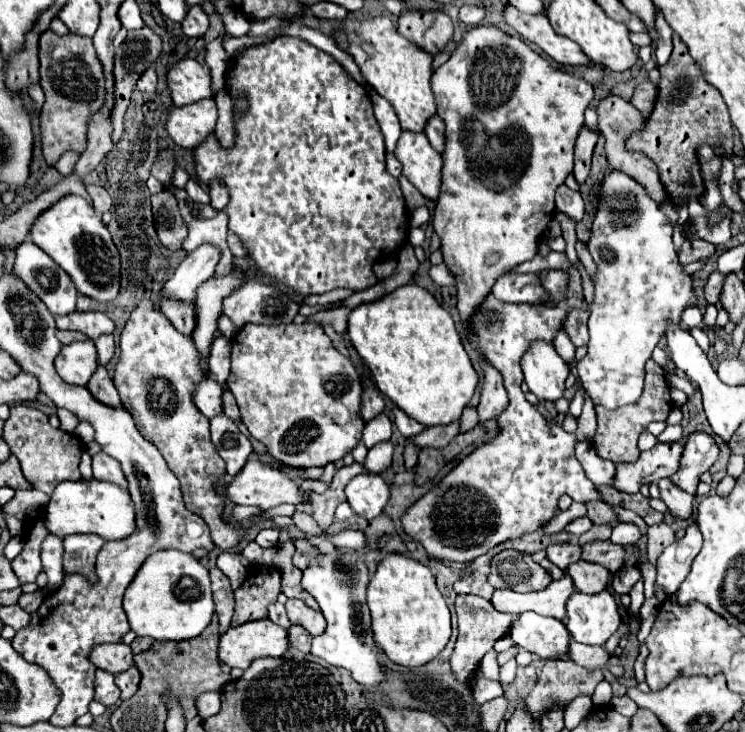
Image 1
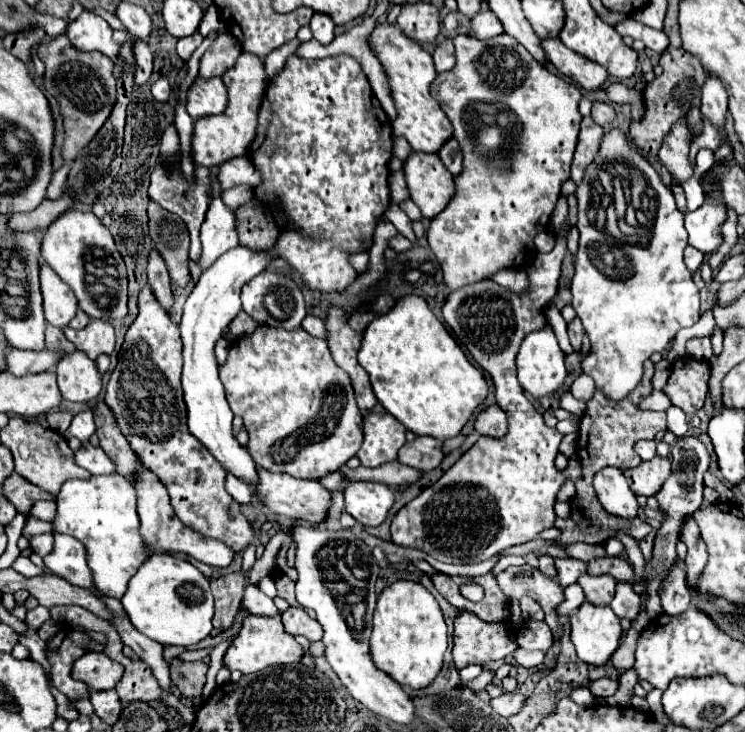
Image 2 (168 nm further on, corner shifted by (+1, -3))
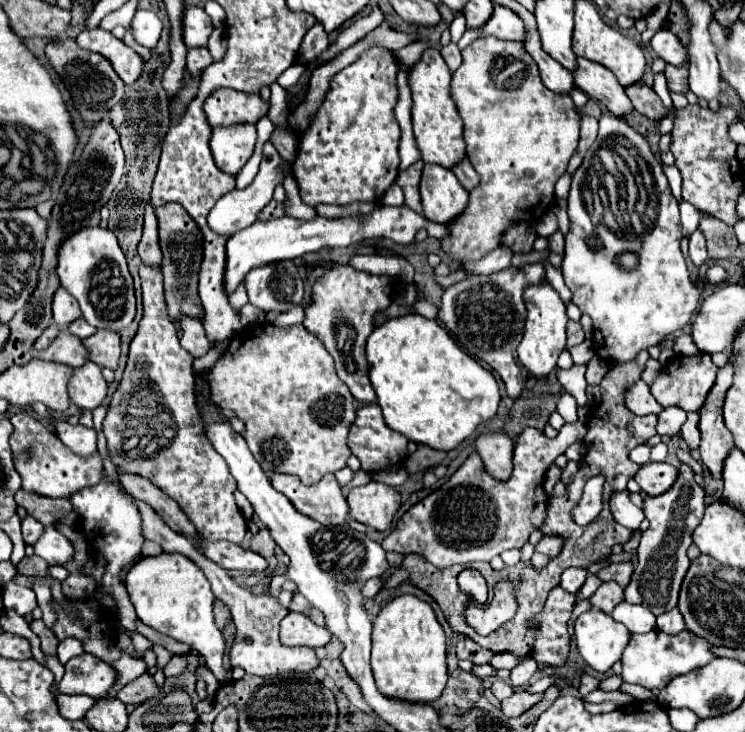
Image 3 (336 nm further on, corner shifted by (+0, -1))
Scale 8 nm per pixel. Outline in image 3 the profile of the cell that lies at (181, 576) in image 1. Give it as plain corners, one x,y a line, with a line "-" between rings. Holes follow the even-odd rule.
161,553
157,557
141,557
129,569
125,581
137,617
155,631
199,651
207,659
207,667
213,671
220,685
224,685
228,681
225,677
227,670
221,663
225,641
213,621
215,595
211,593
211,585
207,585
203,571
199,571
199,567
181,553

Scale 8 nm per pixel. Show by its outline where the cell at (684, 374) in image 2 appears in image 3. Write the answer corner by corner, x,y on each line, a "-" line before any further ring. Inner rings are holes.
697,353
691,357
677,355
667,367
663,367
657,381
651,385
651,393
663,407
675,405
681,407
683,411
699,411
705,403
709,389
715,383
715,373
717,373
717,365
711,361
709,353

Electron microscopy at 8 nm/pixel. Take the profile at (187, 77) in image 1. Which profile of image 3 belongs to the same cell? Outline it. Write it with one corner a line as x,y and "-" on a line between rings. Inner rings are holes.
217,89
203,103
203,111
215,125
233,125
233,123
257,123
259,117
267,113
269,105
261,101
259,93
239,93
233,89

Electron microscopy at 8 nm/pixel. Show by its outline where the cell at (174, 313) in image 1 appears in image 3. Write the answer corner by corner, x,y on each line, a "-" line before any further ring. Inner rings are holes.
147,205
145,209
145,227
139,243
139,257
143,259
145,265
155,265
155,267
161,267
161,261
163,261
161,249
159,249
159,237
157,237
157,217
151,205

